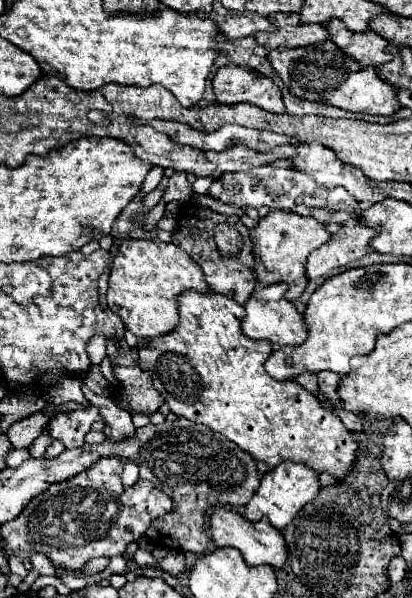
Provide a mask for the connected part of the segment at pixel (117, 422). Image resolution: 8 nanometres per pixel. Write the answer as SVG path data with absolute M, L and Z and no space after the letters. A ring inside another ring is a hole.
M84 387L84 393L86 393L86 399L94 405L98 405L102 409L102 419L106 423L104 427L104 435L110 439L110 441L122 441L130 435L134 435L134 425L132 425L132 417L128 411L124 409L118 409L112 405L112 401L108 397L96 397L94 393L90 393L86 387Z

